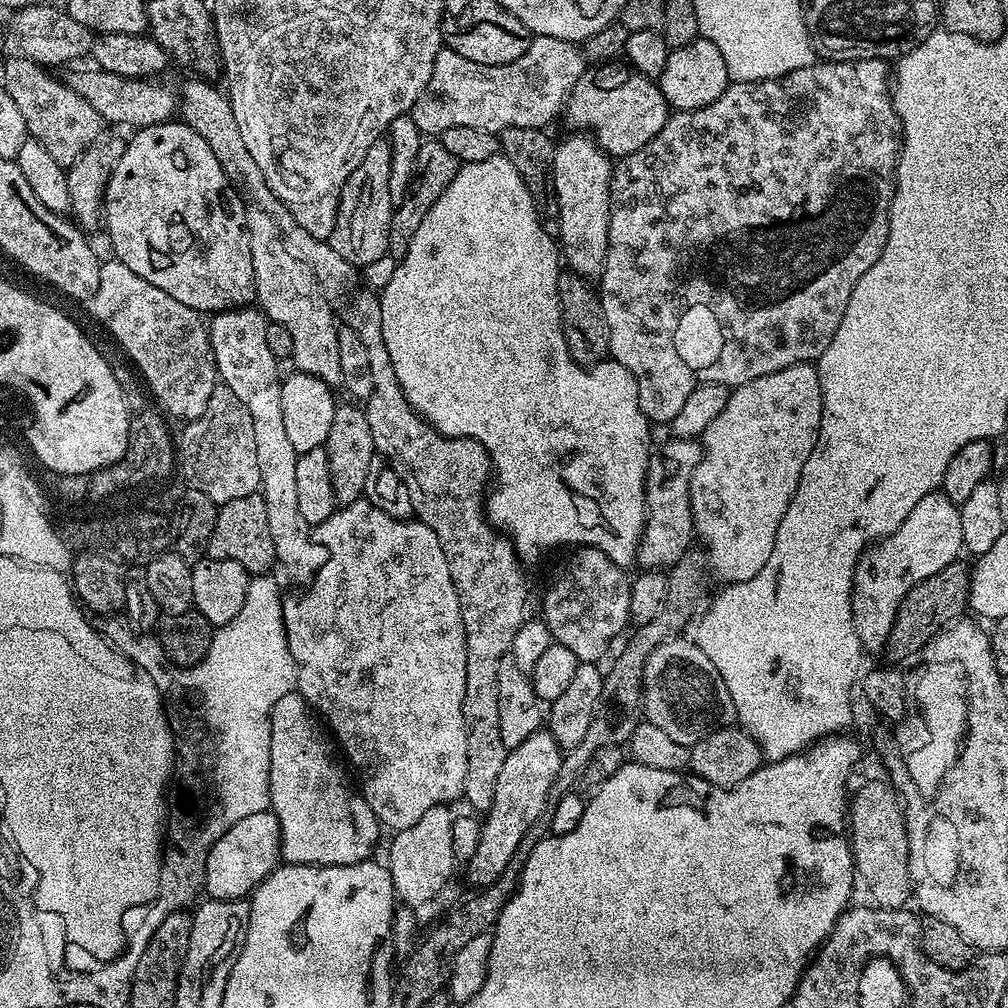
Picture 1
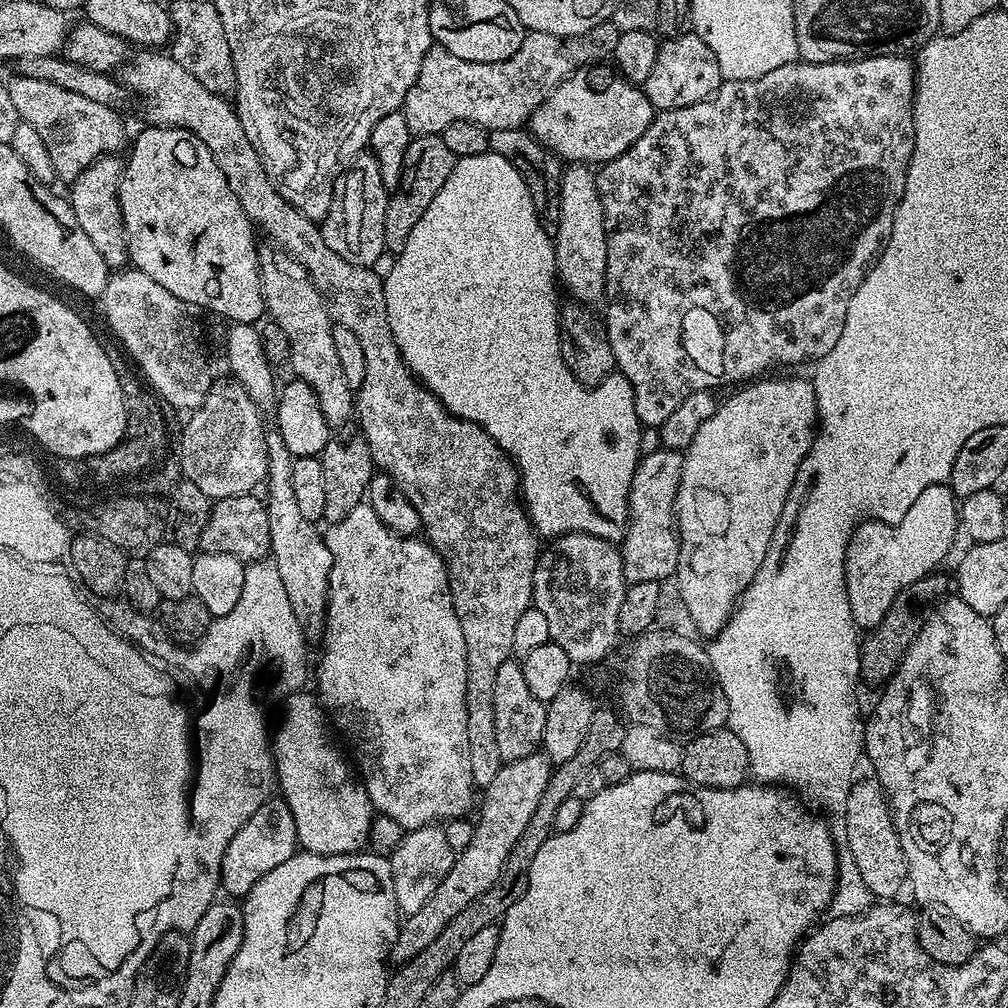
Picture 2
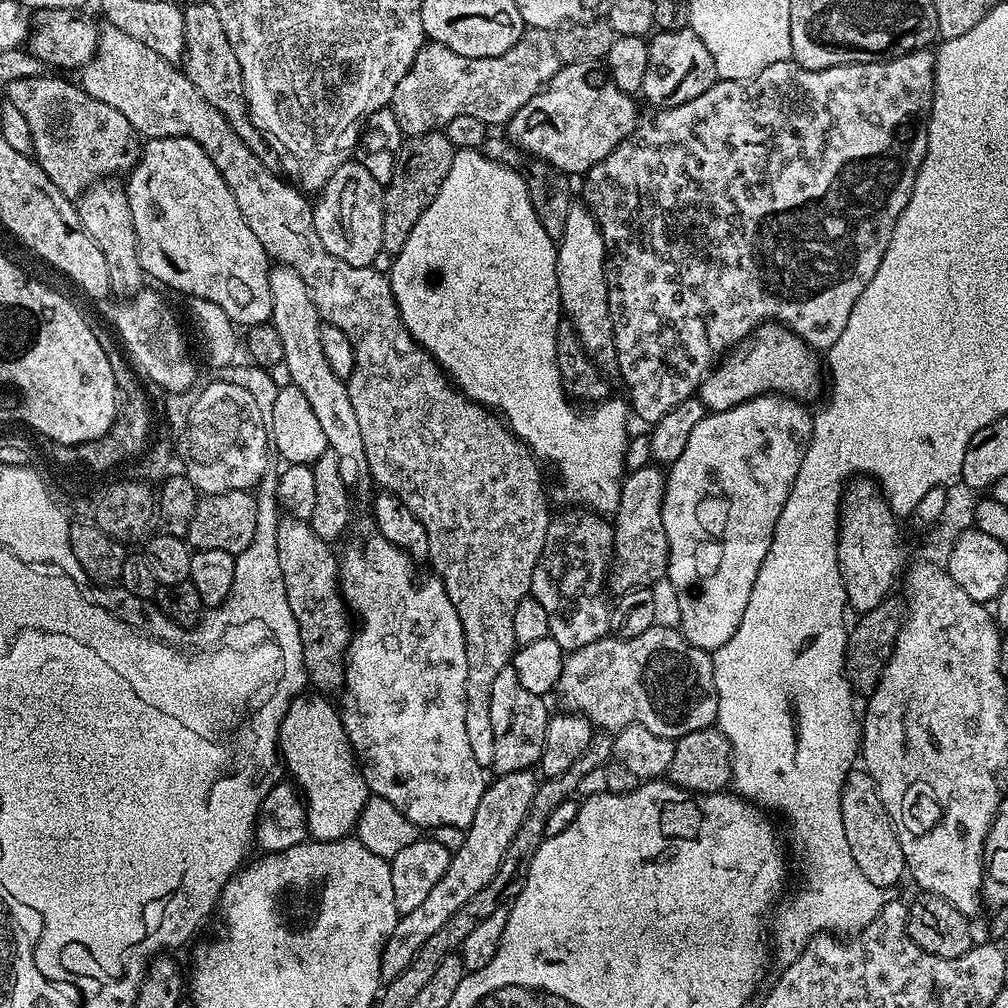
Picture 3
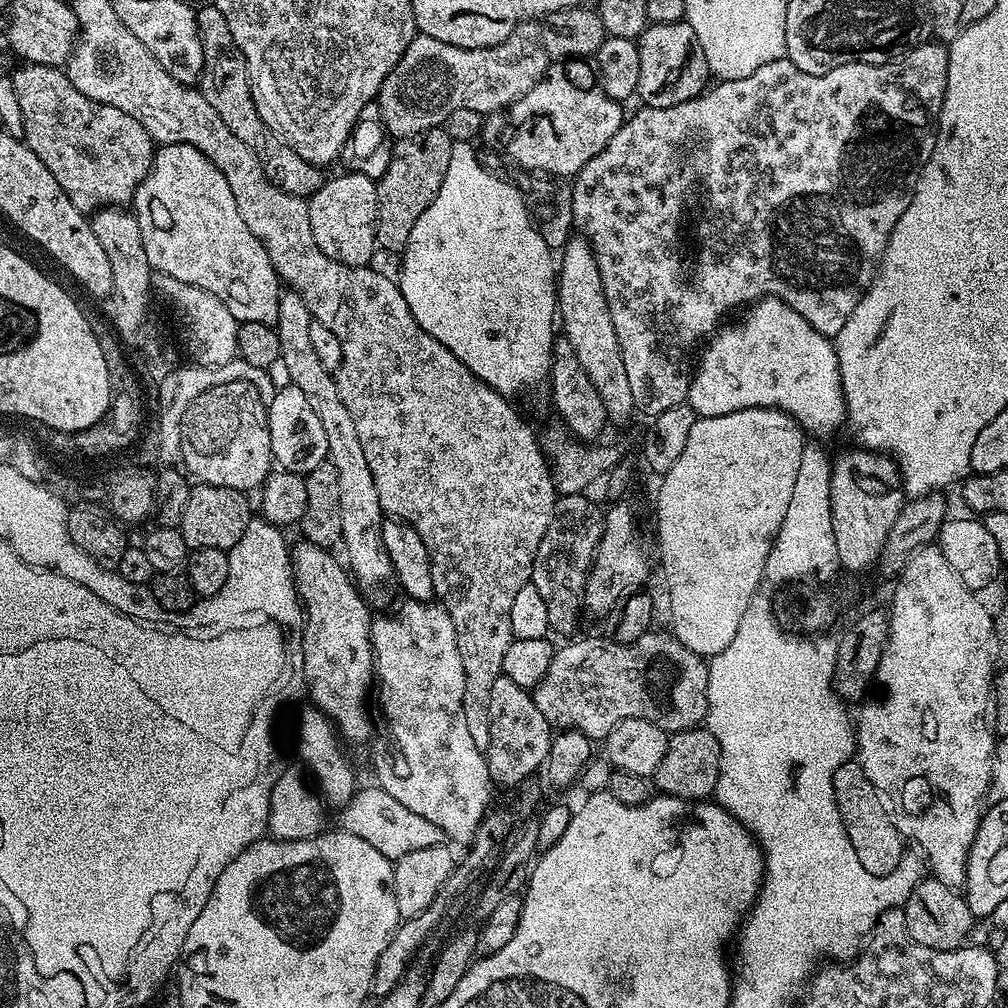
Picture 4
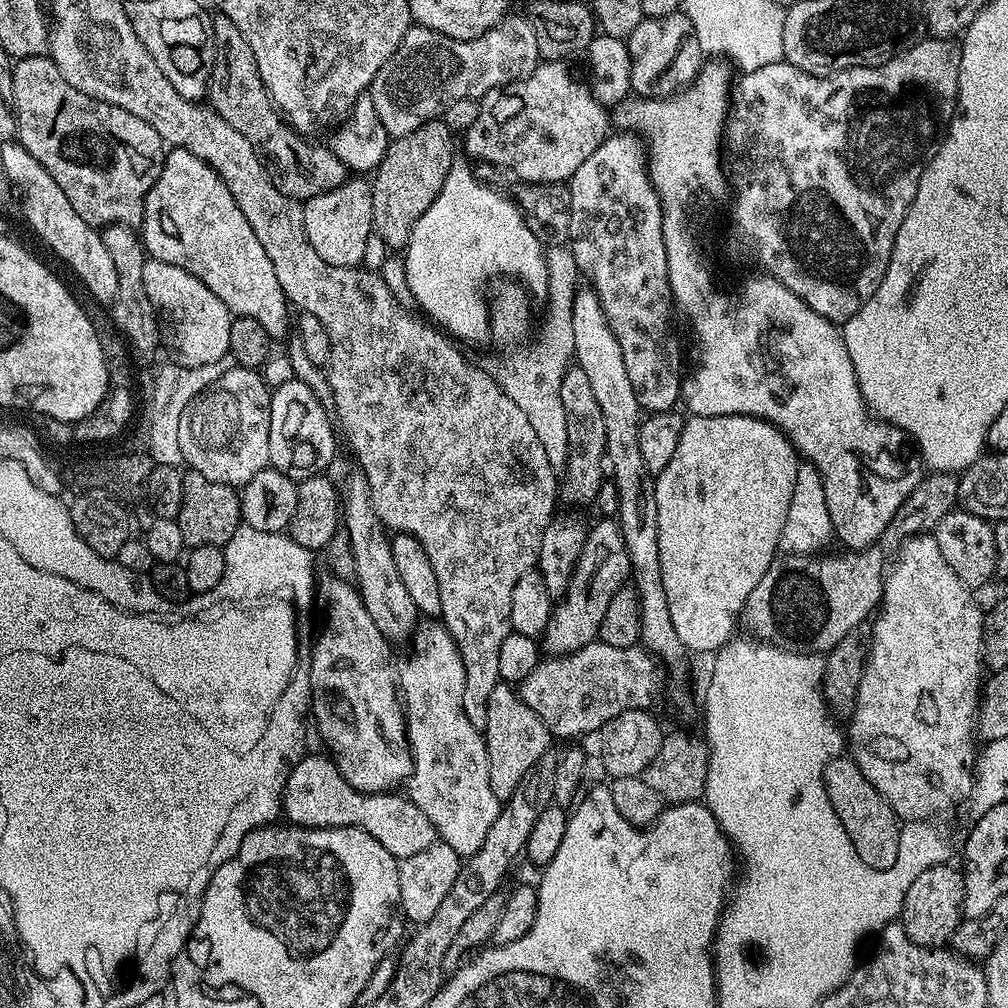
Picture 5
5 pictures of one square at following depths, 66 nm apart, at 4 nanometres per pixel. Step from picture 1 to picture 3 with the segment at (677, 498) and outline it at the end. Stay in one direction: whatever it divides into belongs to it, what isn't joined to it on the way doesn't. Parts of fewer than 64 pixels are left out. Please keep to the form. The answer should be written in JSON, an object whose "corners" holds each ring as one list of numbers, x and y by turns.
{"corners":[[647,466,629,471,619,485,620,501,612,524,612,562,606,577,607,591,611,595,613,592,613,597,619,598,636,588,652,588,668,575,668,539,666,526,662,526,665,479,665,473,659,467]]}

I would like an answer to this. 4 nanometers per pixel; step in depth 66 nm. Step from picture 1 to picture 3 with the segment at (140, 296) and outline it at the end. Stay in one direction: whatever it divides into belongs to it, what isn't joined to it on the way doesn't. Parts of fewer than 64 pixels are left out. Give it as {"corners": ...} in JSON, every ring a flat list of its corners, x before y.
{"corners":[[150,288,141,289,138,295,118,304,120,305,116,308,114,332,119,343,126,349,131,363,144,376,148,375,158,387,165,388,165,393,189,391,196,380,196,364,188,353,184,332,180,329,171,306]]}

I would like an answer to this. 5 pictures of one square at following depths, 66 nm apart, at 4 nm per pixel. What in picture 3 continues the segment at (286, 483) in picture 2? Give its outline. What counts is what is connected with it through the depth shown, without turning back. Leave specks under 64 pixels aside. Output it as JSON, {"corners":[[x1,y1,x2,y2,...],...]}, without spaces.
{"corners":[[285,515,277,519,278,566,282,566,282,582,286,586,286,602,294,610,298,634,302,642,302,658,307,683,324,694,332,694,344,682,344,666,353,625,348,625,350,613,340,592,340,566,333,545,314,534,311,523]]}

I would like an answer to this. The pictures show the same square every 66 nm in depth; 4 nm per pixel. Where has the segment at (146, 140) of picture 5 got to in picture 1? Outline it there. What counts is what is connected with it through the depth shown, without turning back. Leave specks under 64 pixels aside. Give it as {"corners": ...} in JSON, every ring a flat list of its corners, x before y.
{"corners":[[9,55,7,59,2,87,21,111,27,135,42,142,42,146,50,150,54,162,65,166,74,163,84,153,86,146,90,146,105,131,106,122,98,110,94,110,86,98,74,94,74,90,70,90,63,79,56,77,55,80,45,65,36,64,24,56]]}

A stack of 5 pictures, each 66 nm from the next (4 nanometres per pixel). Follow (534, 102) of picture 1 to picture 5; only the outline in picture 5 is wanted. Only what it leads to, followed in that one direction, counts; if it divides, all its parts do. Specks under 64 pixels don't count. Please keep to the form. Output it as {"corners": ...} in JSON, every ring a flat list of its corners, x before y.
{"corners":[[505,15,495,28,486,30,486,34,482,34,477,40,455,40,429,28,419,26,409,28,398,50,390,54,386,66,382,66,382,70,378,70,378,74,372,79,370,89,374,110,378,110,378,122,382,122,389,137,414,134,418,126,431,120,441,119,444,112,450,106,454,106,454,102,467,99,479,101,488,93,515,84,517,80,523,80,530,75,542,60,538,50,538,37,534,34,534,26,530,26,527,18,523,15,512,15]]}

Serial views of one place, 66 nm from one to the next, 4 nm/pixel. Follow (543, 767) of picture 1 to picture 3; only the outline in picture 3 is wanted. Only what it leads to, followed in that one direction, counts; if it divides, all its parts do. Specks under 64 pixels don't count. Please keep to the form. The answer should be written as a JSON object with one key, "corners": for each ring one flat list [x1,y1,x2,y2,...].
{"corners":[[527,770,524,772,515,772,505,776,497,775,496,781,489,783,482,794,482,802,478,802,478,810,474,814,474,822,464,833,462,846,456,852,452,853,452,860,446,866,446,874,438,878,438,883,434,885,434,890,424,899,415,910,403,913,397,919,394,926,394,934,386,942,386,946,380,955,380,979,387,982,398,978,410,962,426,946,426,941,466,906,478,890,482,890,492,881,494,874,502,866,506,858,506,846,510,846,510,838,518,834,518,826,528,813,530,802,534,802,538,776,535,771]]}

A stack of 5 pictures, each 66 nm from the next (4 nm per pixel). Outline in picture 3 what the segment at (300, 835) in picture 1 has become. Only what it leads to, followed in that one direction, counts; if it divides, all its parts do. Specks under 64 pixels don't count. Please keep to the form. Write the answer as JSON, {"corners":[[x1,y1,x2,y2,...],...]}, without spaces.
{"corners":[[304,690,293,697,281,720,278,752,286,765,295,787,302,793,308,815,308,835,313,840,342,840,353,835,356,824,363,812,364,804,370,797,368,783,360,772,360,765,354,759,344,723,340,721,337,705,332,705,327,695,316,690]]}

